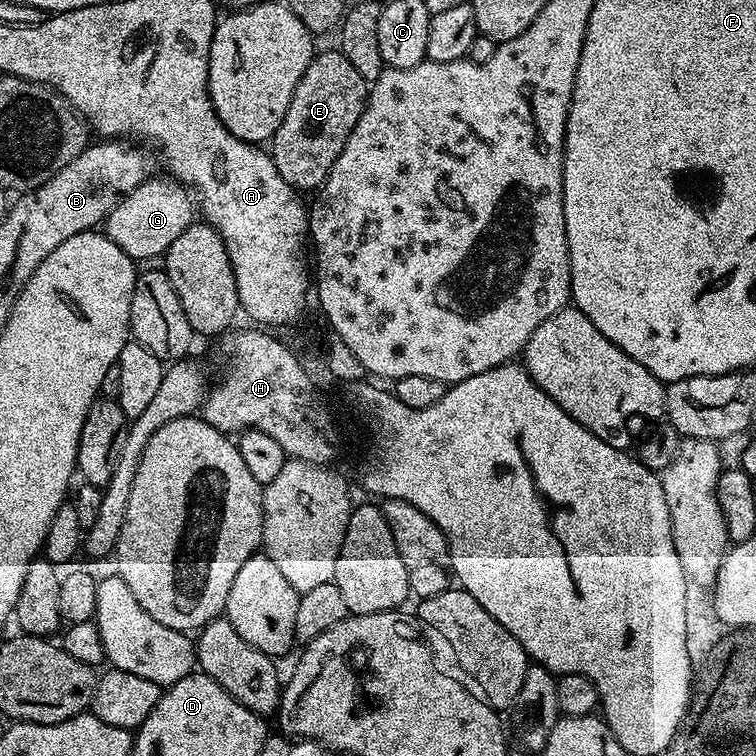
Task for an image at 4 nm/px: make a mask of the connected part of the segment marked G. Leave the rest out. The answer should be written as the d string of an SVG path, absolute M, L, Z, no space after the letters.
M149 178L128 196L123 196L114 210L110 210L108 219L102 225L104 235L133 262L164 254L170 242L174 242L174 238L182 234L182 230L194 223L194 200L189 189L171 178L163 179Z

